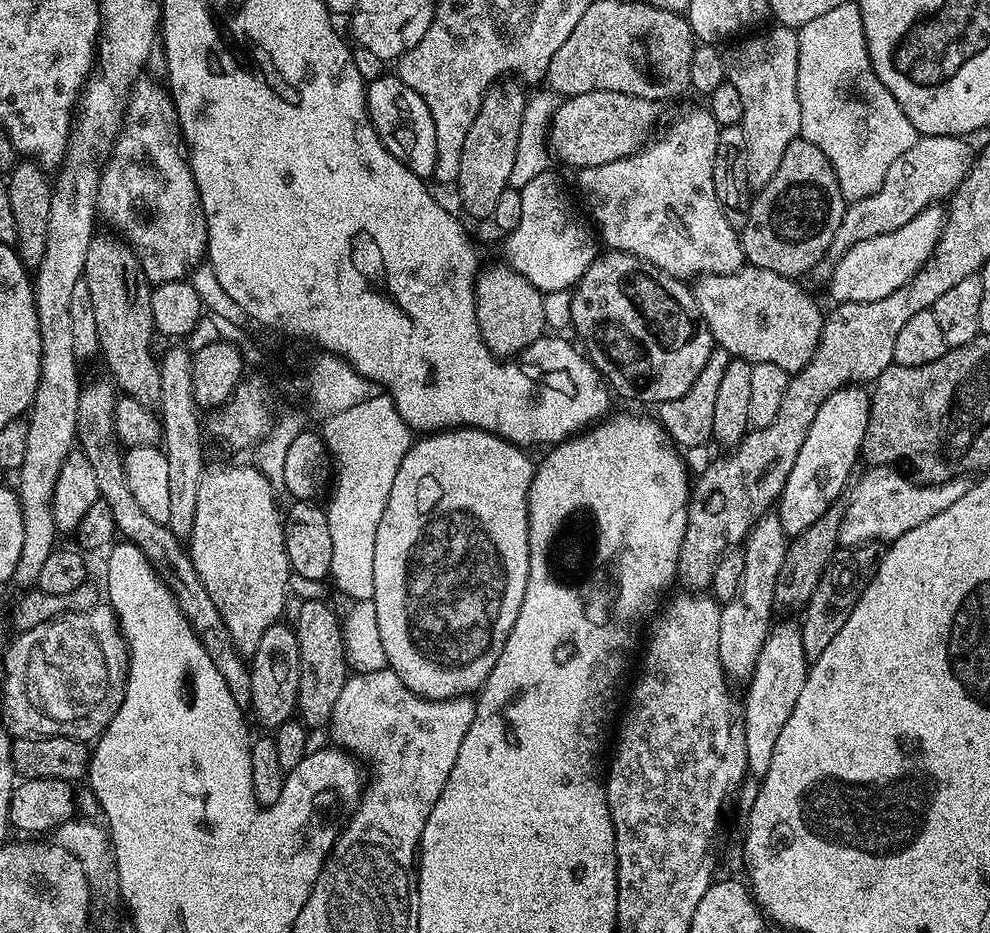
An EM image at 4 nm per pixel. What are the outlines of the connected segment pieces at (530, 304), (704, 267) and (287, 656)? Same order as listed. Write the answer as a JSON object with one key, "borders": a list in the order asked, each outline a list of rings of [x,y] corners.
{"borders":[[[[499,263],[489,268],[487,265],[476,277],[478,330],[493,356],[516,358],[523,348],[530,347],[544,332],[545,297],[522,274],[508,267],[507,263]]],[[[700,106],[700,108],[694,109],[693,112],[688,112],[685,116],[678,117],[657,140],[649,139],[646,146],[641,148],[640,151],[635,152],[633,156],[627,156],[614,162],[606,162],[602,166],[582,168],[575,173],[576,184],[580,187],[581,197],[579,196],[579,199],[581,201],[584,199],[585,202],[588,203],[588,208],[592,211],[592,216],[590,215],[591,223],[598,233],[599,239],[603,241],[603,243],[605,240],[605,242],[608,243],[607,247],[611,249],[611,251],[625,252],[631,256],[637,256],[646,262],[650,262],[654,266],[658,266],[663,272],[668,272],[672,276],[681,278],[730,274],[731,272],[736,272],[739,268],[745,267],[744,251],[740,245],[737,229],[735,227],[732,229],[731,222],[724,217],[724,215],[726,215],[725,209],[722,207],[718,197],[716,197],[716,191],[714,190],[714,158],[718,150],[718,134],[720,133],[720,129],[720,124],[714,122],[714,118],[708,112],[707,107]]],[[[277,622],[262,634],[258,650],[250,657],[252,670],[252,707],[251,711],[268,727],[275,730],[280,724],[293,719],[298,698],[298,678],[300,677],[300,655],[295,627]]]]}

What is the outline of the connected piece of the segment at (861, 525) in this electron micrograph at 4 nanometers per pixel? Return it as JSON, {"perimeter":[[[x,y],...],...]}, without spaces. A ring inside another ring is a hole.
{"perimeter":[[[872,466],[867,470],[869,472],[857,482],[856,489],[855,484],[851,489],[853,492],[848,504],[843,505],[840,542],[844,546],[896,540],[902,534],[914,530],[914,526],[930,522],[934,514],[942,514],[942,510],[954,506],[954,502],[958,502],[958,498],[962,498],[962,494],[966,494],[970,487],[969,481],[964,478],[947,480],[941,484],[921,484],[892,466]]]}

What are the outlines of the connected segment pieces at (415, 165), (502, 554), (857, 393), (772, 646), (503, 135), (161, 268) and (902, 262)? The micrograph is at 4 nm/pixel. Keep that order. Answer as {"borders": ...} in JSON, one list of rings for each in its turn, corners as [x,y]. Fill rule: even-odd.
{"borders":[[[[383,74],[378,79],[368,82],[366,93],[368,95],[368,117],[382,146],[386,146],[386,150],[390,150],[390,154],[394,154],[394,158],[398,158],[398,162],[406,164],[416,176],[431,177],[434,162],[438,158],[438,148],[434,146],[434,120],[430,118],[430,110],[426,106],[426,102],[422,102],[422,98],[418,94],[414,94],[414,90],[410,90],[410,86],[406,86],[406,82],[402,82],[400,77],[395,74]]],[[[454,428],[417,439],[406,458],[402,458],[402,466],[398,466],[394,487],[390,490],[390,498],[386,498],[386,510],[382,513],[382,522],[378,522],[378,534],[374,537],[374,594],[371,600],[377,606],[378,635],[388,659],[387,667],[422,698],[452,700],[456,696],[471,697],[479,693],[490,670],[494,670],[494,662],[498,662],[498,654],[502,654],[502,646],[506,646],[506,638],[518,618],[518,610],[522,610],[522,598],[526,598],[526,582],[530,574],[528,491],[534,471],[533,461],[528,461],[524,452],[527,451],[523,447],[511,444],[492,432],[484,432],[481,428]]],[[[860,386],[839,388],[818,406],[818,414],[814,414],[814,422],[810,422],[810,430],[806,430],[806,442],[802,442],[798,458],[794,458],[794,470],[790,470],[790,478],[786,478],[786,486],[778,501],[778,515],[785,536],[797,536],[802,530],[814,526],[814,522],[839,501],[836,499],[840,491],[849,487],[848,475],[860,456],[869,414],[870,396]]],[[[794,619],[773,623],[766,642],[762,646],[762,654],[758,654],[756,669],[751,680],[747,681],[748,693],[744,696],[744,722],[746,762],[749,775],[754,779],[763,779],[770,768],[770,758],[774,758],[774,746],[778,743],[778,734],[782,734],[782,726],[794,714],[794,705],[798,703],[798,694],[802,694],[802,686],[806,686],[810,661],[806,658],[806,650],[802,650],[802,634],[800,625]]],[[[504,78],[489,88],[488,93],[482,98],[482,106],[478,106],[478,114],[474,114],[470,134],[466,134],[466,143],[462,146],[462,163],[458,166],[454,191],[460,195],[461,206],[476,220],[487,221],[492,217],[499,195],[502,194],[502,190],[509,188],[510,170],[514,170],[514,154],[518,154],[518,134],[522,134],[522,114],[527,105],[525,85],[519,79]]],[[[141,78],[132,89],[126,123],[100,174],[96,210],[103,223],[105,220],[113,224],[117,228],[113,229],[135,252],[153,286],[185,279],[205,259],[208,227],[198,186],[182,147],[180,123],[176,121],[171,95],[155,79]]],[[[933,206],[890,234],[878,234],[874,238],[854,242],[854,246],[850,246],[850,250],[831,265],[833,301],[836,304],[878,302],[878,298],[886,298],[886,294],[894,294],[898,286],[910,282],[917,270],[932,257],[942,234],[945,215],[943,207]]]]}

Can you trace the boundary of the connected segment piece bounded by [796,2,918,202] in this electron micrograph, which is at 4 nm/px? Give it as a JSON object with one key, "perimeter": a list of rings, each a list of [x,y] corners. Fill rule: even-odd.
{"perimeter":[[[846,2],[842,6],[834,6],[827,14],[806,22],[796,33],[798,38],[798,106],[802,106],[802,126],[800,136],[806,142],[814,142],[818,150],[828,156],[834,166],[834,174],[838,178],[838,186],[842,190],[845,201],[858,198],[870,198],[886,182],[886,174],[894,158],[910,146],[918,138],[916,127],[906,118],[902,106],[882,86],[878,74],[874,74],[872,63],[868,57],[866,34],[862,30],[862,14],[855,2]]]}

